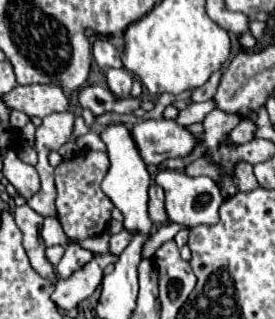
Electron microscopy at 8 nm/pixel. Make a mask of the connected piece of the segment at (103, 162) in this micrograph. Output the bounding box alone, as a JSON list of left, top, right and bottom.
[55,150,113,240]

